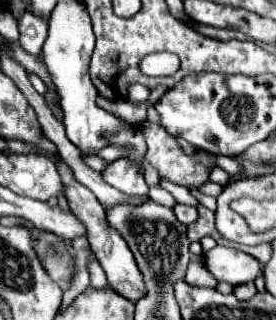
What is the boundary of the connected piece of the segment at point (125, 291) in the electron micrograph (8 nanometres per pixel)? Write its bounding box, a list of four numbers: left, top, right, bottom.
[55,153,147,303]

